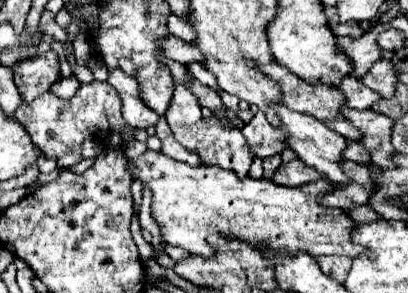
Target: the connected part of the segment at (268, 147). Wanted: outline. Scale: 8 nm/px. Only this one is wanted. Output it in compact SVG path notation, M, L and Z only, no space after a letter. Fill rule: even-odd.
M259 111L251 123L243 127L243 135L249 145L253 145L253 153L261 159L271 157L271 155L281 155L287 149L287 139L289 135L281 129L273 129L265 115Z

